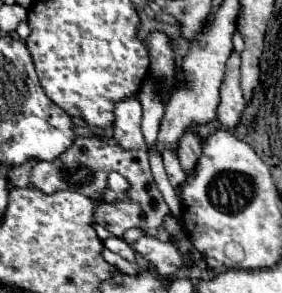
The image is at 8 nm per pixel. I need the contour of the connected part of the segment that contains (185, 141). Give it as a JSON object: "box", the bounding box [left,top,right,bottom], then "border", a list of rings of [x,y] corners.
{"box":[177,131,201,173],"border":[[[185,131],[179,139],[177,145],[177,155],[181,159],[181,167],[185,173],[193,171],[193,163],[197,161],[197,155],[201,155],[201,143],[199,137],[195,135],[195,131]]]}

